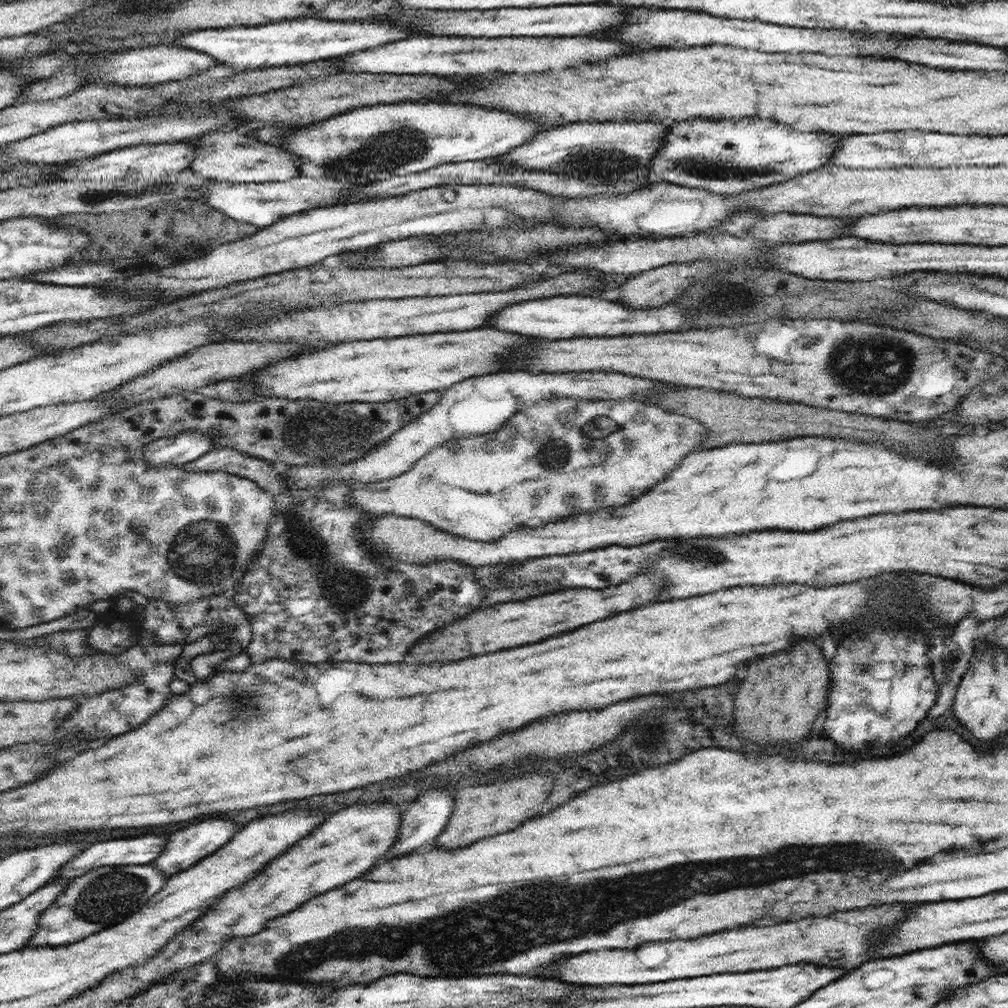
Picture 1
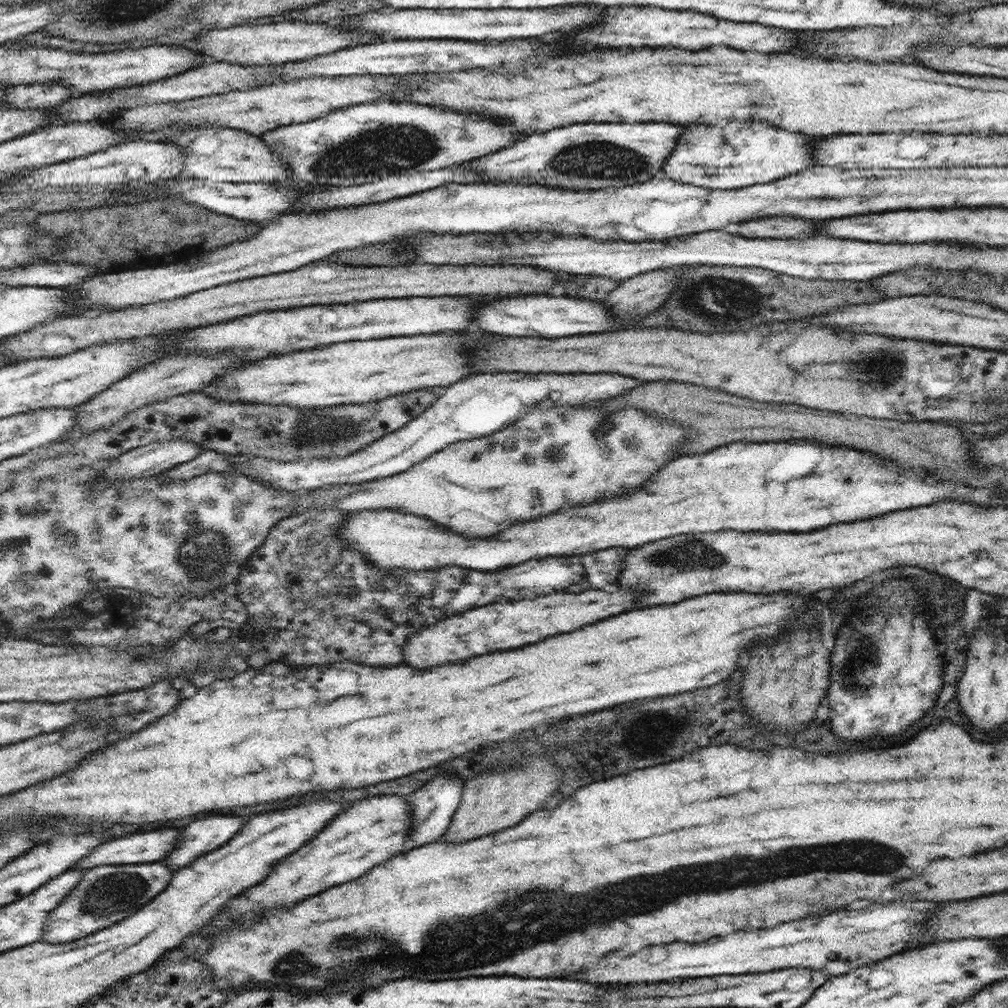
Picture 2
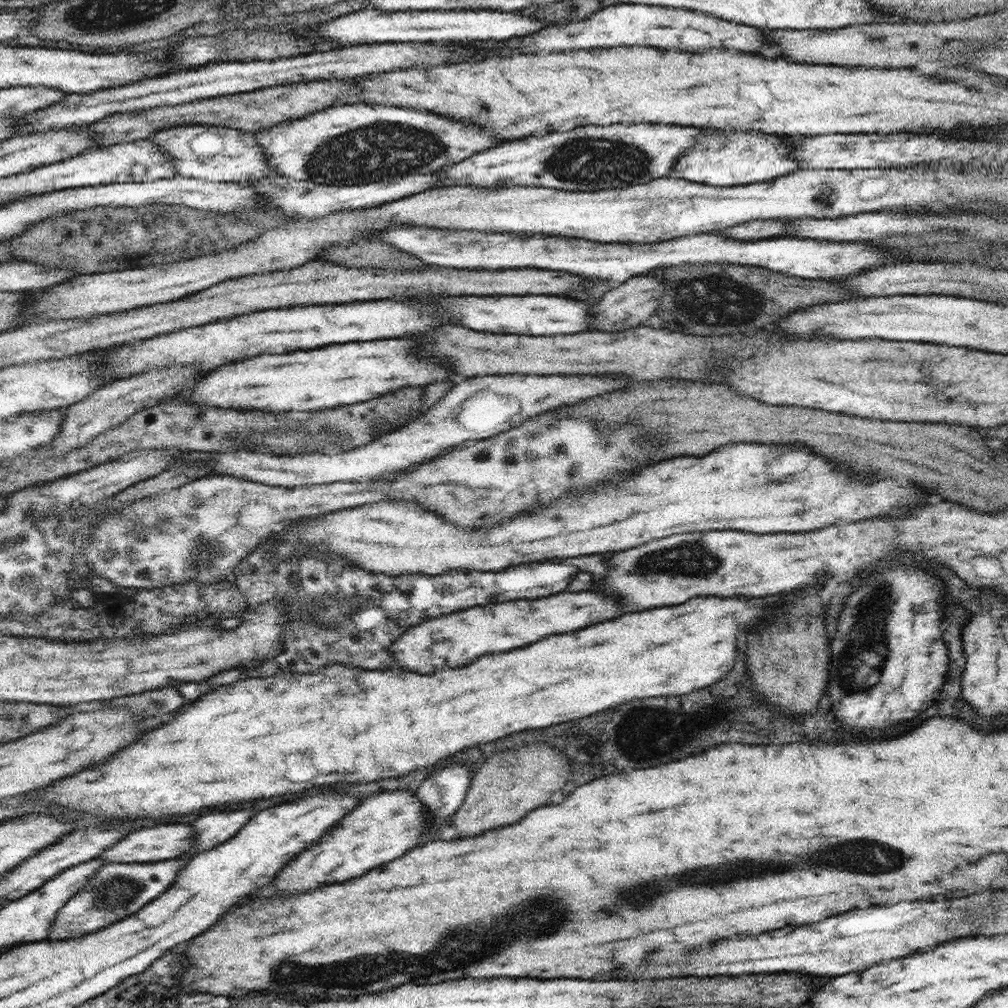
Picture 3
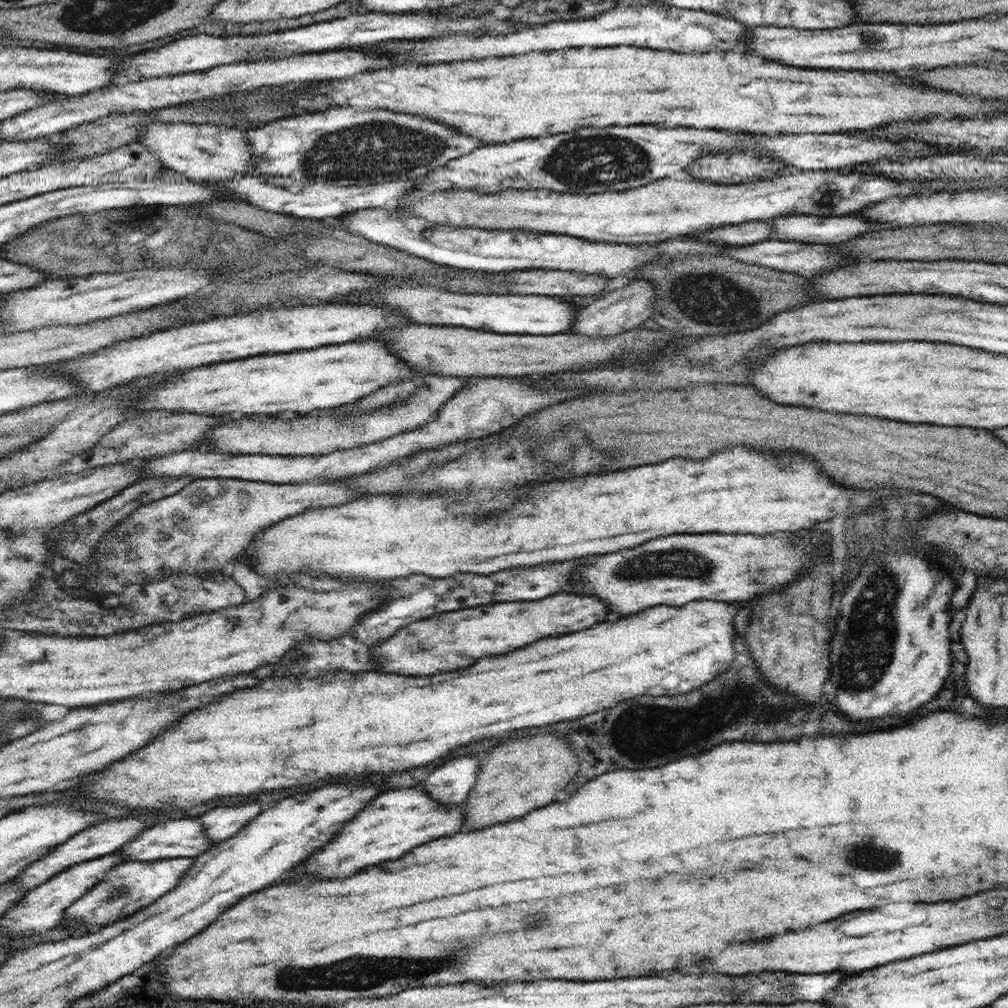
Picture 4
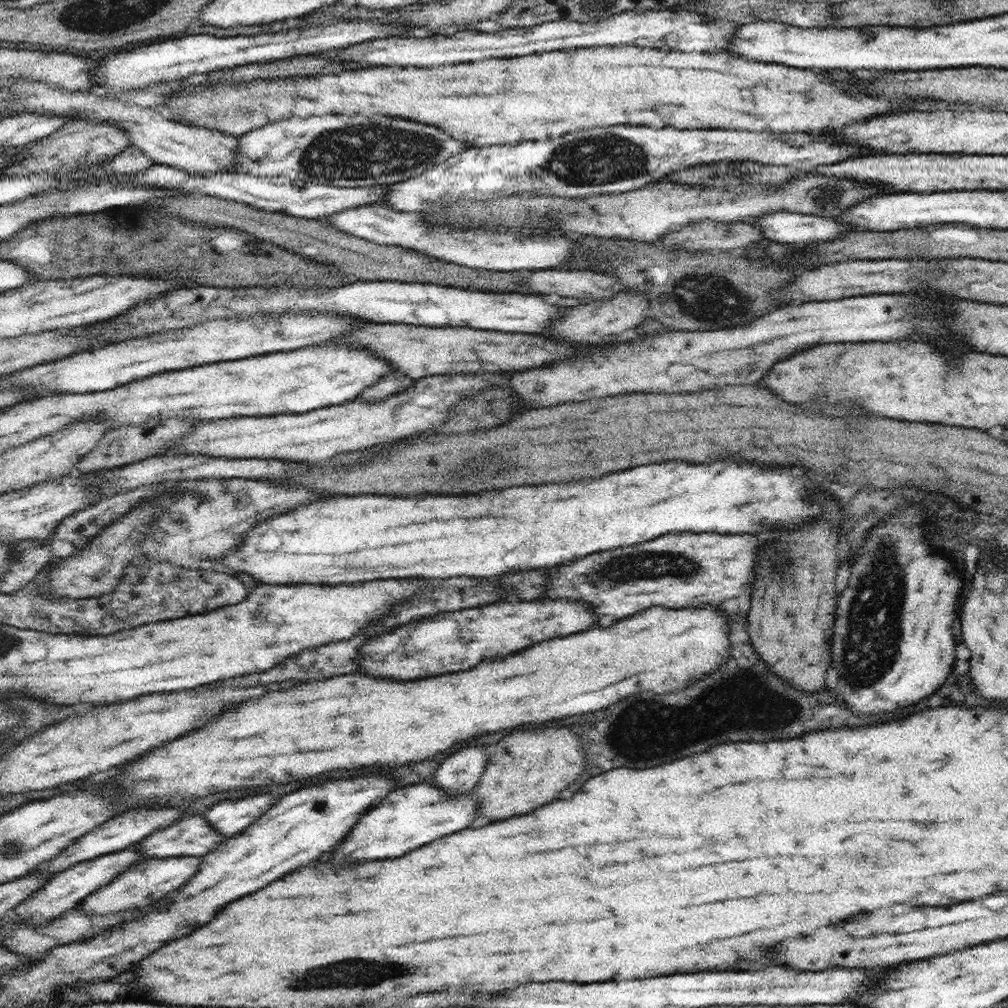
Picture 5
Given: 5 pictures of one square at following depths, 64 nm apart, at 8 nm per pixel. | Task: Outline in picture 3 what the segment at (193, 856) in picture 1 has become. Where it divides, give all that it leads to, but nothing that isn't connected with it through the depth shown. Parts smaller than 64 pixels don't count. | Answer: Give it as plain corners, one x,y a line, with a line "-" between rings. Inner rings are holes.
234,810
234,812
212,812
194,822
194,834
198,839
198,850
210,850
216,844
232,838
238,830
254,816
254,810

